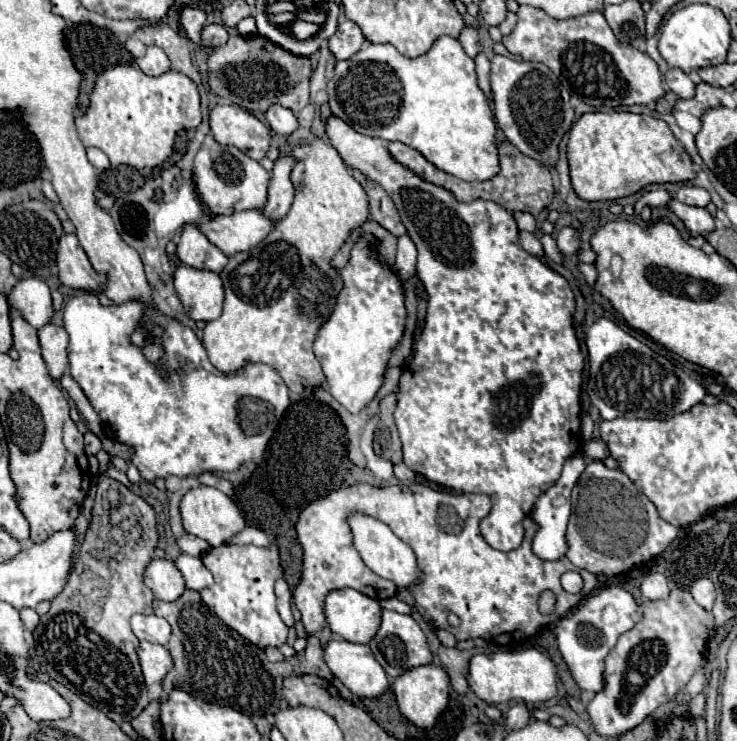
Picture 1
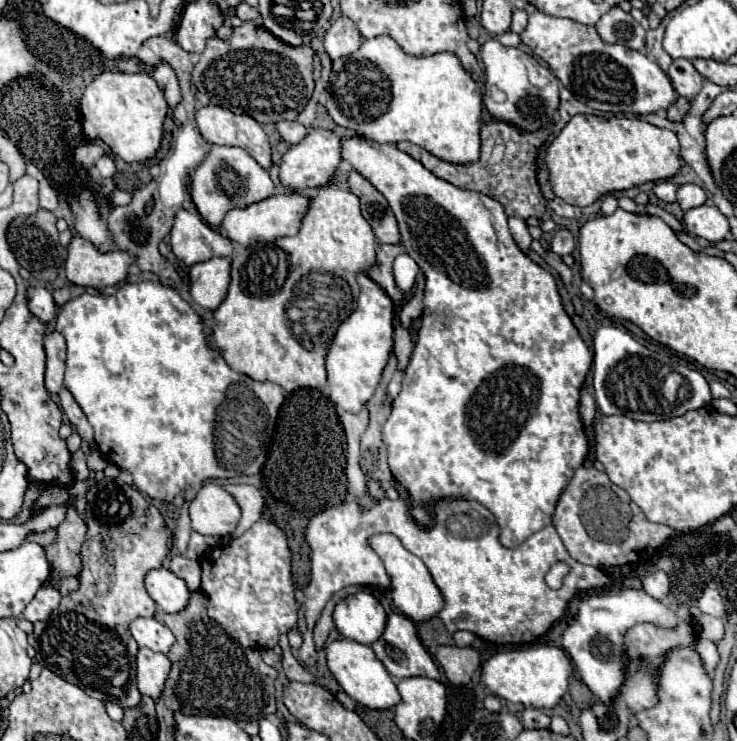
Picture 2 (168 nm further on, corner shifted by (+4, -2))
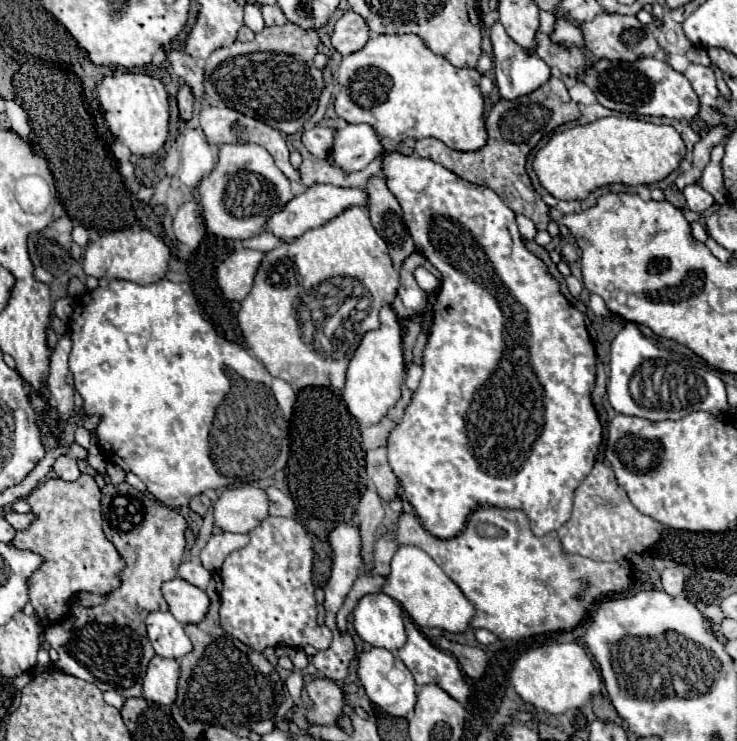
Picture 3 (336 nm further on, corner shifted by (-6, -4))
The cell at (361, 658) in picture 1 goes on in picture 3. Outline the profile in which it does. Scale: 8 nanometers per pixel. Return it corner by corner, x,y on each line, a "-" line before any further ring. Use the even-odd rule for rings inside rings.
370,648
358,654
356,674
366,690
366,696
392,716
408,716
416,704
416,682
408,668
386,648

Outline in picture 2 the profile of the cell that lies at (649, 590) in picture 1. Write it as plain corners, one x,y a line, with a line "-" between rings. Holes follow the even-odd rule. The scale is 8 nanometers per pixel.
660,570
660,572
654,572
654,574
650,574
650,576
646,576
646,578
642,580
642,584
644,584
644,590
646,590
650,596
658,598
658,600
664,600
666,594
668,594
668,590
670,590
668,574
662,572
662,570

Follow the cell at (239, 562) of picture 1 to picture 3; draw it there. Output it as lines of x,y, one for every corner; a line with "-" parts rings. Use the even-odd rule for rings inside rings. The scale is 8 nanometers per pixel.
266,518
250,530
248,546
232,552
220,570
222,628
258,652
278,644
328,648
332,634
328,626
316,624
312,558
312,540
294,518

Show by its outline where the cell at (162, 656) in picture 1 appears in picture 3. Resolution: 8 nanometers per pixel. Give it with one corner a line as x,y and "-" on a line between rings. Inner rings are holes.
154,656
144,676
144,698
156,704
172,704
176,700
176,684
180,676
180,664

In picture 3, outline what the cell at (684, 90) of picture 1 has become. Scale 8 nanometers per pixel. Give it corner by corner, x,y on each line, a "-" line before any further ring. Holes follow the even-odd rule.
690,64
688,70
684,72
684,76
690,80
690,84
698,96
704,96
704,94
718,96
720,94
716,88
716,78
714,78
712,68
700,66
700,64

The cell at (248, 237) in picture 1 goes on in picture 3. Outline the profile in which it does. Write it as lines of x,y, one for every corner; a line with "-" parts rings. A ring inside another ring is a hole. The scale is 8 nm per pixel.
314,184
310,188
306,188
306,192
294,196
280,212
272,214
268,220
266,220
266,230
272,232
276,238
288,242
288,240
294,240
298,236
302,236
304,232
312,230
312,228
318,228
322,224
326,224
328,220
332,220
334,216
338,216
338,212
342,212
344,208
348,206
366,206
366,194
364,190
354,190
354,188
338,188
338,186
332,186
332,184

